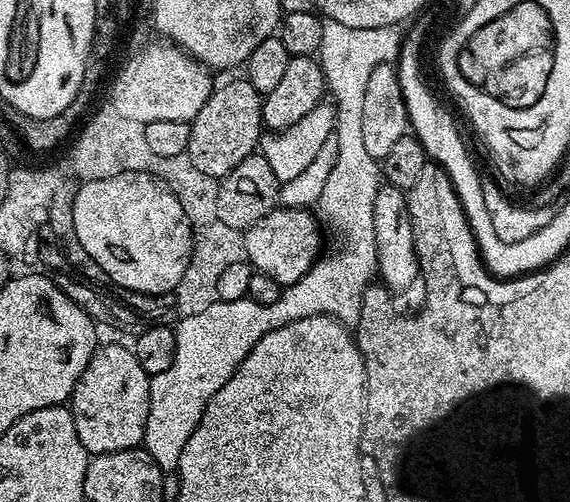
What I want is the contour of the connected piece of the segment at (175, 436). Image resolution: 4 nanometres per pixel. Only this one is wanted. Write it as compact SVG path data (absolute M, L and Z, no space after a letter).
M326 20L322 27L324 36L316 57L322 63L326 88L335 110L332 136L336 140L336 164L332 164L324 192L320 192L316 214L325 225L327 222L334 229L339 250L327 258L326 255L319 257L313 268L300 280L285 287L272 304L253 302L248 296L240 300L217 301L208 304L204 312L183 318L174 326L176 360L172 360L166 371L151 377L148 424L142 437L142 446L164 472L177 471L180 452L184 452L188 436L192 436L196 424L200 424L208 400L228 384L244 356L256 348L261 338L276 328L284 328L284 324L321 314L335 318L347 328L357 327L364 292L378 273L372 208L380 185L380 162L368 156L364 127L360 123L364 121L364 91L368 88L368 79L380 63L393 63L401 55L404 34L397 25L348 28Z

